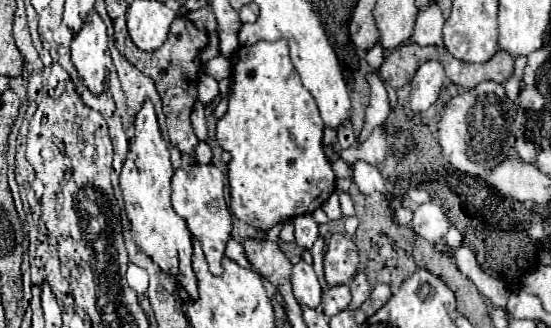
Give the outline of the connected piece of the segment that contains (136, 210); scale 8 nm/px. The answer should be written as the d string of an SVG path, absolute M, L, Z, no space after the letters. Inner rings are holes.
M146 100L136 114L136 132L130 140L130 150L124 160L124 168L120 172L120 188L124 196L124 208L132 224L132 238L160 268L168 274L170 282L186 288L190 298L198 298L196 278L190 266L192 242L186 222L174 212L170 204L170 178L172 164L170 152L158 128L154 104Z

